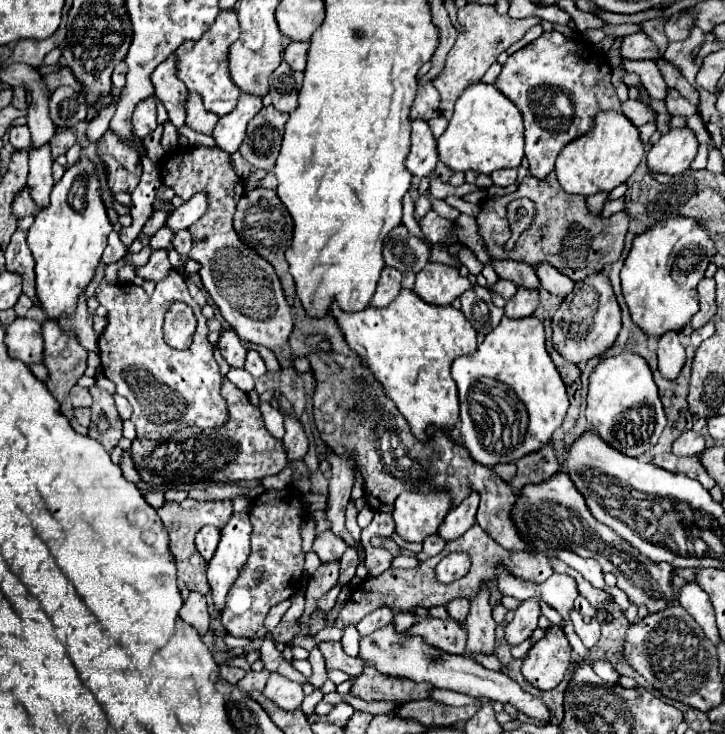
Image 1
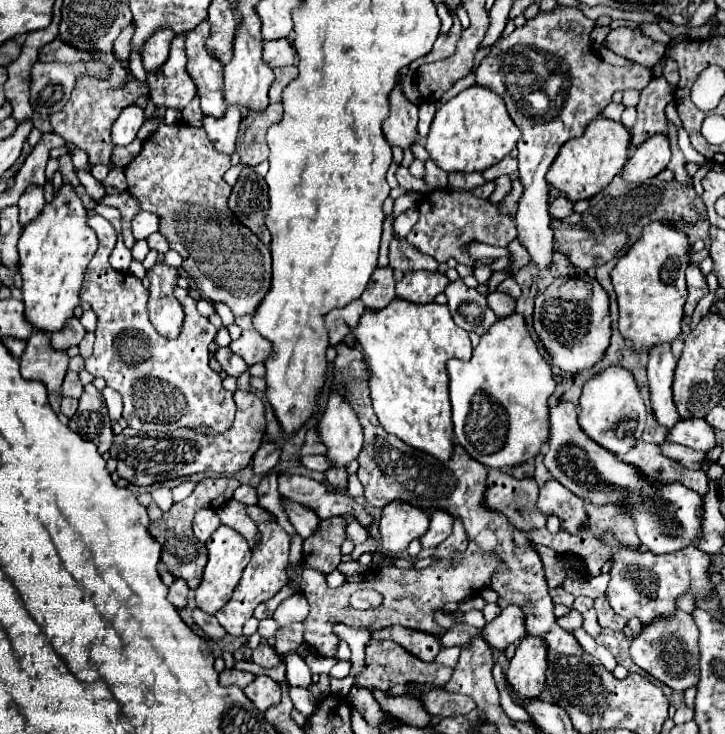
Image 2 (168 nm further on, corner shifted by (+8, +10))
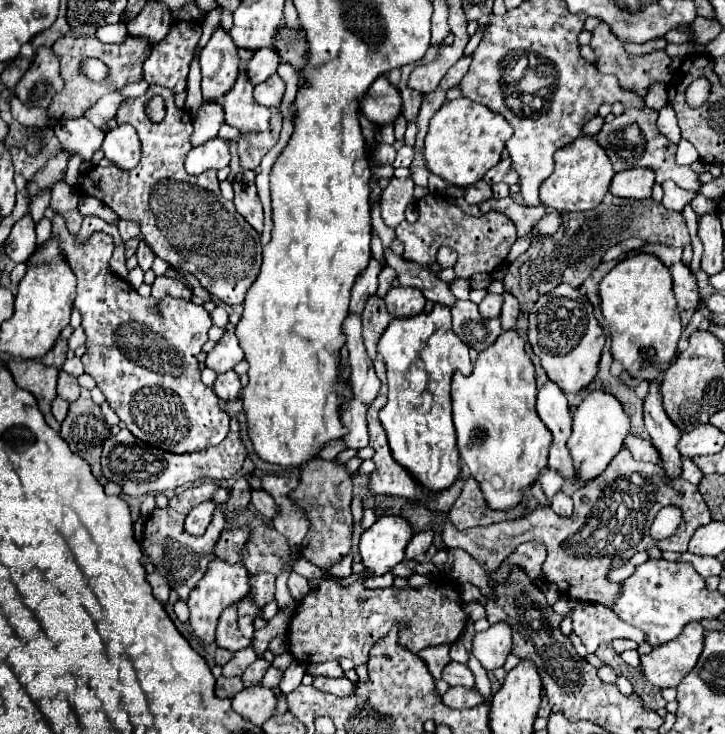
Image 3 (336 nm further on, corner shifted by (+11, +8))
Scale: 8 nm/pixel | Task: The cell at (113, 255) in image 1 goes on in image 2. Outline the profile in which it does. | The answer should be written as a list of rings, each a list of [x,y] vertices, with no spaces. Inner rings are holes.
[[[90,216],[88,224],[94,228],[98,234],[98,250],[88,264],[88,270],[84,274],[84,286],[80,292],[80,298],[90,302],[92,310],[98,316],[98,326],[96,326],[96,342],[94,342],[94,354],[84,362],[86,372],[92,376],[100,376],[106,380],[106,384],[122,394],[124,400],[124,412],[122,418],[126,418],[128,426],[138,430],[138,432],[172,432],[184,426],[192,426],[204,434],[222,434],[232,426],[234,420],[234,400],[232,392],[224,390],[222,378],[218,372],[210,368],[210,356],[208,356],[208,346],[216,336],[216,328],[210,324],[208,318],[204,318],[196,310],[196,300],[188,296],[188,292],[180,286],[174,288],[174,296],[182,302],[186,320],[182,326],[182,334],[176,340],[166,340],[158,336],[156,328],[148,320],[148,298],[150,292],[142,286],[142,282],[126,272],[112,270],[108,264],[108,256],[116,245],[116,231],[110,222],[102,216]]]

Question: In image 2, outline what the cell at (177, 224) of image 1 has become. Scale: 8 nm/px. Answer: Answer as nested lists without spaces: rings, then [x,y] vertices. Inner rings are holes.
[[[140,212],[132,220],[132,234],[136,240],[148,238],[148,234],[154,234],[158,228],[160,228],[160,216],[156,216],[152,212]]]

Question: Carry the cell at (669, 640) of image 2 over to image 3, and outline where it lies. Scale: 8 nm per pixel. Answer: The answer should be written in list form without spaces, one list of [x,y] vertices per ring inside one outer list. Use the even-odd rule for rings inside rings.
[[[701,622],[689,624],[689,628],[685,628],[685,632],[681,632],[681,636],[677,636],[673,642],[657,646],[651,650],[651,654],[641,656],[645,678],[659,688],[677,686],[697,664],[703,650],[703,638],[705,630]]]

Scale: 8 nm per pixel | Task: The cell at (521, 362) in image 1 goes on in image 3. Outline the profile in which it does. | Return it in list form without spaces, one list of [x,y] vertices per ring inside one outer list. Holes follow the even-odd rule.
[[[503,332],[493,346],[479,354],[473,374],[461,376],[459,372],[451,382],[451,398],[453,398],[453,422],[457,428],[457,446],[461,452],[461,460],[467,464],[469,474],[477,480],[485,504],[491,510],[513,510],[523,502],[525,488],[533,486],[543,468],[547,468],[547,450],[551,444],[549,430],[541,422],[535,410],[535,366],[525,352],[525,342],[517,336],[517,332]]]

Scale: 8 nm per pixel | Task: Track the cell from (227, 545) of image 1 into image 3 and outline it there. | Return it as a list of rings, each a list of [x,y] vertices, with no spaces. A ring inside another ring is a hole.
[[[213,560],[205,572],[205,576],[199,580],[197,588],[191,592],[187,604],[191,610],[191,628],[193,632],[205,642],[215,642],[215,626],[221,616],[221,612],[233,604],[237,604],[243,596],[249,594],[249,572],[241,564],[225,564],[221,560]]]

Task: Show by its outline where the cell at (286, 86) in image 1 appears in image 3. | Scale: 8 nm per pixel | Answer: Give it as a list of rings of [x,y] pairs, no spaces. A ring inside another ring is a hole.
[[[277,74],[269,76],[265,82],[255,86],[255,100],[267,108],[275,108],[277,104],[281,104],[283,94],[285,94],[285,82]]]

